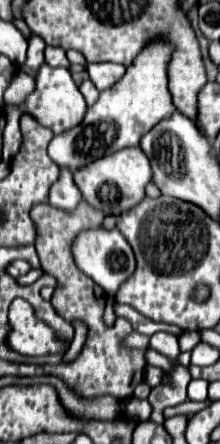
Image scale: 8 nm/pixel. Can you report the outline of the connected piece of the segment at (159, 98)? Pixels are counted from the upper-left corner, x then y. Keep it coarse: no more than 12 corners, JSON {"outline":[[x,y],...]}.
{"outline":[[148,43],[50,159],[76,173],[176,111],[172,47]]}

